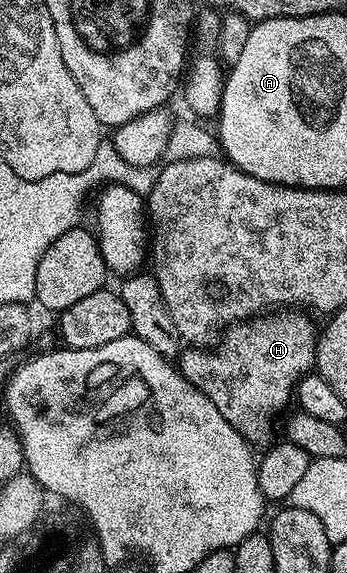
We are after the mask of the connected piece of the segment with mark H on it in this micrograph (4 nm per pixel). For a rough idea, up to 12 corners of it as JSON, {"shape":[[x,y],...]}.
{"shape":[[279,308],[187,348],[179,373],[248,444],[272,441],[317,326]]}

